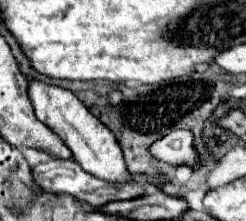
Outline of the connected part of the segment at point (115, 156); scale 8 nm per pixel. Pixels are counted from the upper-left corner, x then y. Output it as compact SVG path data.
M32 80L28 94L30 94L32 106L34 106L36 118L42 120L56 136L60 136L60 140L72 150L74 160L86 172L90 172L96 178L102 178L106 182L128 182L132 178L124 166L122 150L120 150L114 134L110 134L110 130L106 130L106 126L102 126L102 122L98 122L98 118L94 118L86 110L86 106L82 106L82 102L78 98L74 98L74 94L70 90Z

